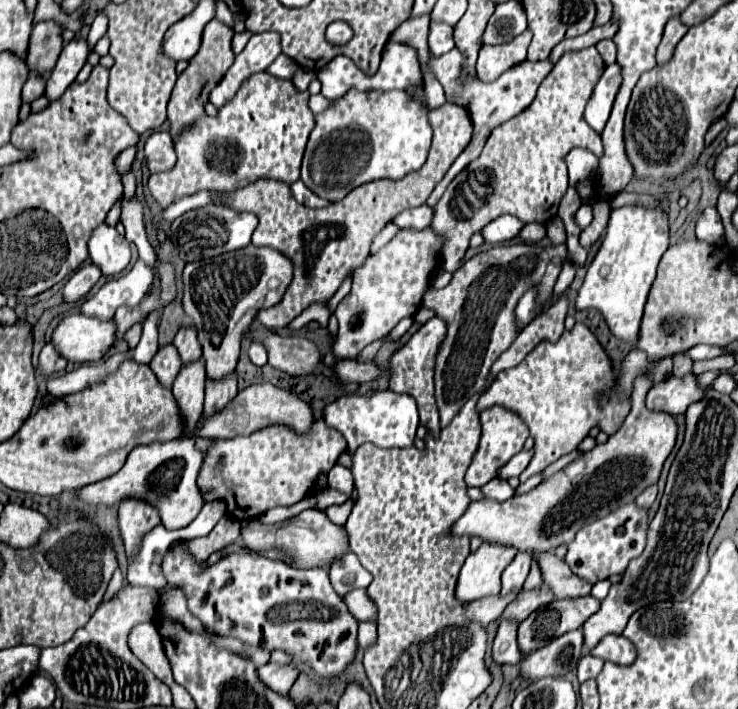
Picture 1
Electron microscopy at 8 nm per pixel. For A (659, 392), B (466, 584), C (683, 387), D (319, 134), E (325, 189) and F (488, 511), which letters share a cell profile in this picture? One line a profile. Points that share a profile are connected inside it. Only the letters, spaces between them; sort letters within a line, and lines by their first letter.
A C
B
D E
F

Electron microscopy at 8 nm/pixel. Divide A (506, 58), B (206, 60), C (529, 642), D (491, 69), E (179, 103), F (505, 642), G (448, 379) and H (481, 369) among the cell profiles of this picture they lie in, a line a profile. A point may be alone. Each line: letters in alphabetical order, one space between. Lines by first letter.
A D
B E
C
F
G H

